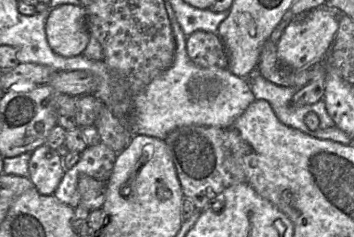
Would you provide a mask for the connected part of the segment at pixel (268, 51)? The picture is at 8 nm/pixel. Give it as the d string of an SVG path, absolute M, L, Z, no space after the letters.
M268 39L260 52L258 73L280 86L294 86L295 71L281 64L277 56L277 43Z

